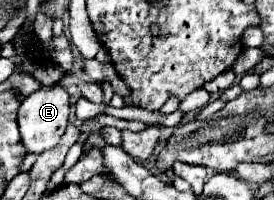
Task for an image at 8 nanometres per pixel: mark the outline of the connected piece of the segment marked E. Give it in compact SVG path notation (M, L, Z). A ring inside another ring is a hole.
M43 86L41 90L23 98L19 106L19 132L29 154L41 154L59 142L69 124L69 108L69 94L63 86Z

